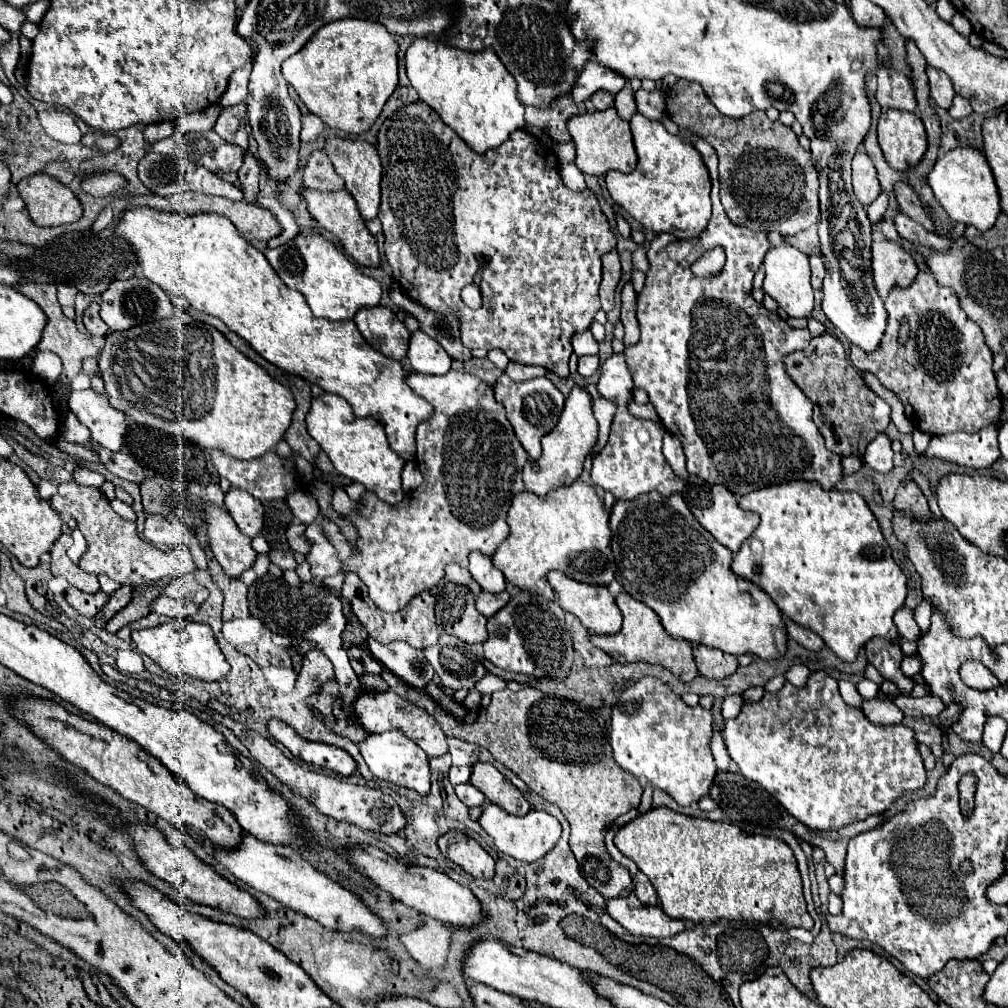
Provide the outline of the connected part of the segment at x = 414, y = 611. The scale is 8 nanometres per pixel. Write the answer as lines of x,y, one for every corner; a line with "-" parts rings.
345,574
343,596
351,602
351,608
353,608
355,616
365,626
365,630
369,632
369,636
375,638
381,644
389,644
393,640
403,640
403,642
411,644
413,648
427,648
427,646
435,644
435,640
439,638
439,628
437,628
435,610
433,610
435,608
435,598
429,592
425,592
423,596
417,596
417,600
411,600
411,604
407,608
403,608
403,612
387,614
387,612
375,608
375,604
371,604
371,600
367,596
367,586
361,584
359,576

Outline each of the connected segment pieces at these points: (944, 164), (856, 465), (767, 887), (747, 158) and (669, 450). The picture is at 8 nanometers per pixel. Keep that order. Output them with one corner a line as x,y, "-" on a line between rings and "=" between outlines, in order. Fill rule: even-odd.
957,146
945,152
943,156
939,156
939,160
935,162
929,174
929,186
933,188
937,202
955,222
971,224
977,230
985,232
995,224
997,216
1001,214
1001,200
999,200
997,184
993,180
993,172
989,168
985,154
977,148
=
851,454
851,456
843,456
841,462
843,462
843,472
845,472
845,474
853,474
853,472
857,472
857,470
863,466
861,458
855,456
855,454
=
665,806
649,808
635,820
627,822
615,834
615,846
623,856
633,860
641,872
647,874
657,890
661,908
671,918
683,918
693,922
717,922
717,920
777,920
783,928
801,926
813,928
813,918
807,912
807,904
801,888
801,874
797,870
791,848
769,836
749,836
735,824
713,822
705,818
677,814
=
677,80
677,84
667,92
667,114
679,126
679,134
685,140
689,140
691,134
699,134
705,142
709,142
715,148
719,156
721,202
725,214
733,224
749,226
751,230
761,230
761,232
777,230
781,236
793,236
819,222
817,168
813,166
811,152
799,146
799,140
791,128
783,126
779,120
771,122
767,114
759,110
745,118
731,120
711,104
711,100
705,96
703,88
697,82
689,82
689,80
=
665,432
663,454
665,454
667,462
671,464
671,468
675,470
675,474
679,474
683,480
687,480
687,478
689,478
689,472
687,472
687,468
685,468
685,452
683,452
683,446
681,446
681,442
679,442
673,434
669,434
669,432

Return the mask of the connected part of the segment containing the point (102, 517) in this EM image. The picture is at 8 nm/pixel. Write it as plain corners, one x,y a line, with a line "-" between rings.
77,482
59,484
57,496
53,496
51,506
57,512
67,512
77,520
77,528
83,532
89,548
81,556
79,566
89,574
105,574
119,584
149,584
161,578
181,578
193,574
197,568
187,546
177,546
173,550
159,550
149,542
141,540
135,530
135,522
121,518
109,504
109,500
99,492
99,488
83,486

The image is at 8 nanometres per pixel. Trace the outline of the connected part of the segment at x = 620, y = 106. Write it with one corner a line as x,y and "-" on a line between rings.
629,84
615,96
615,108
623,120
629,120
629,116
633,116
633,112
637,110
635,96
633,96
633,90

